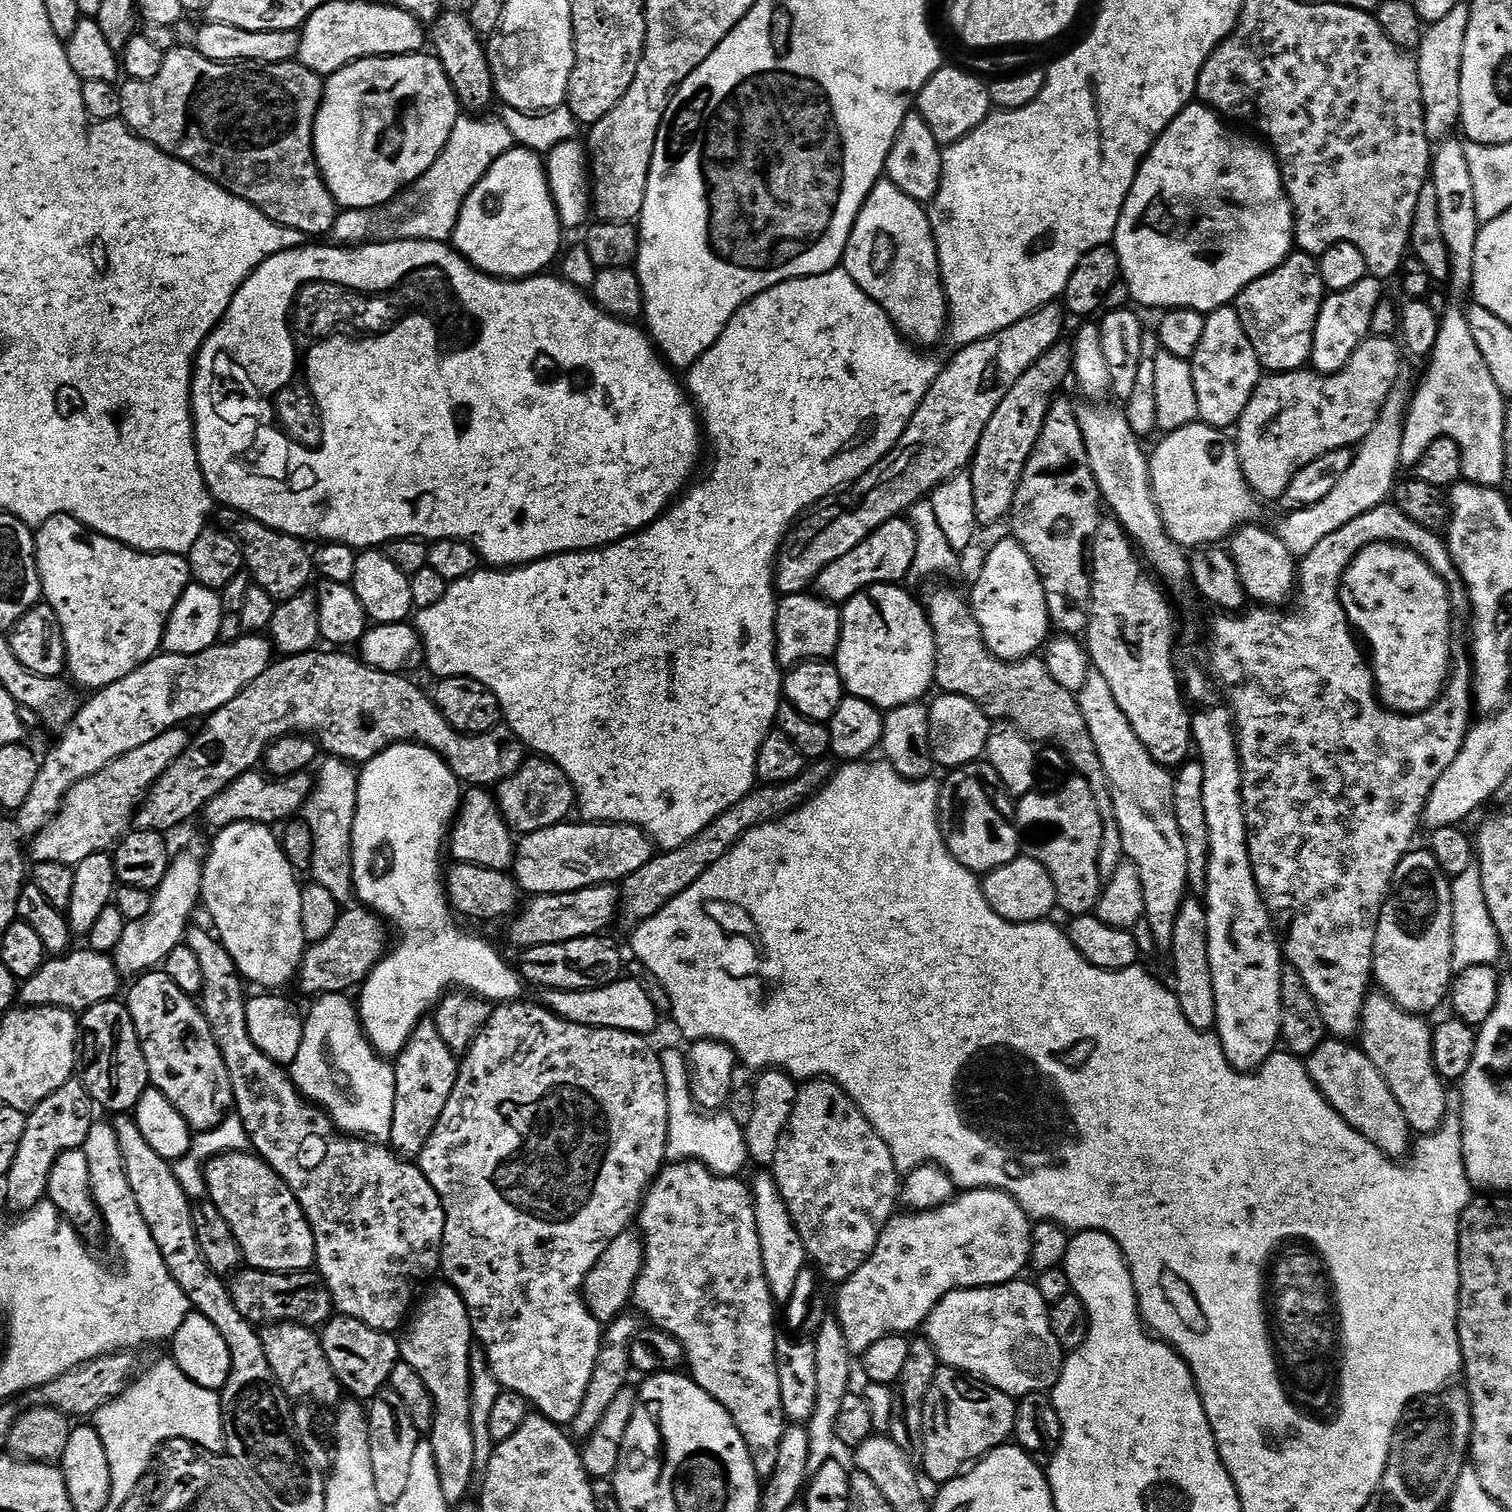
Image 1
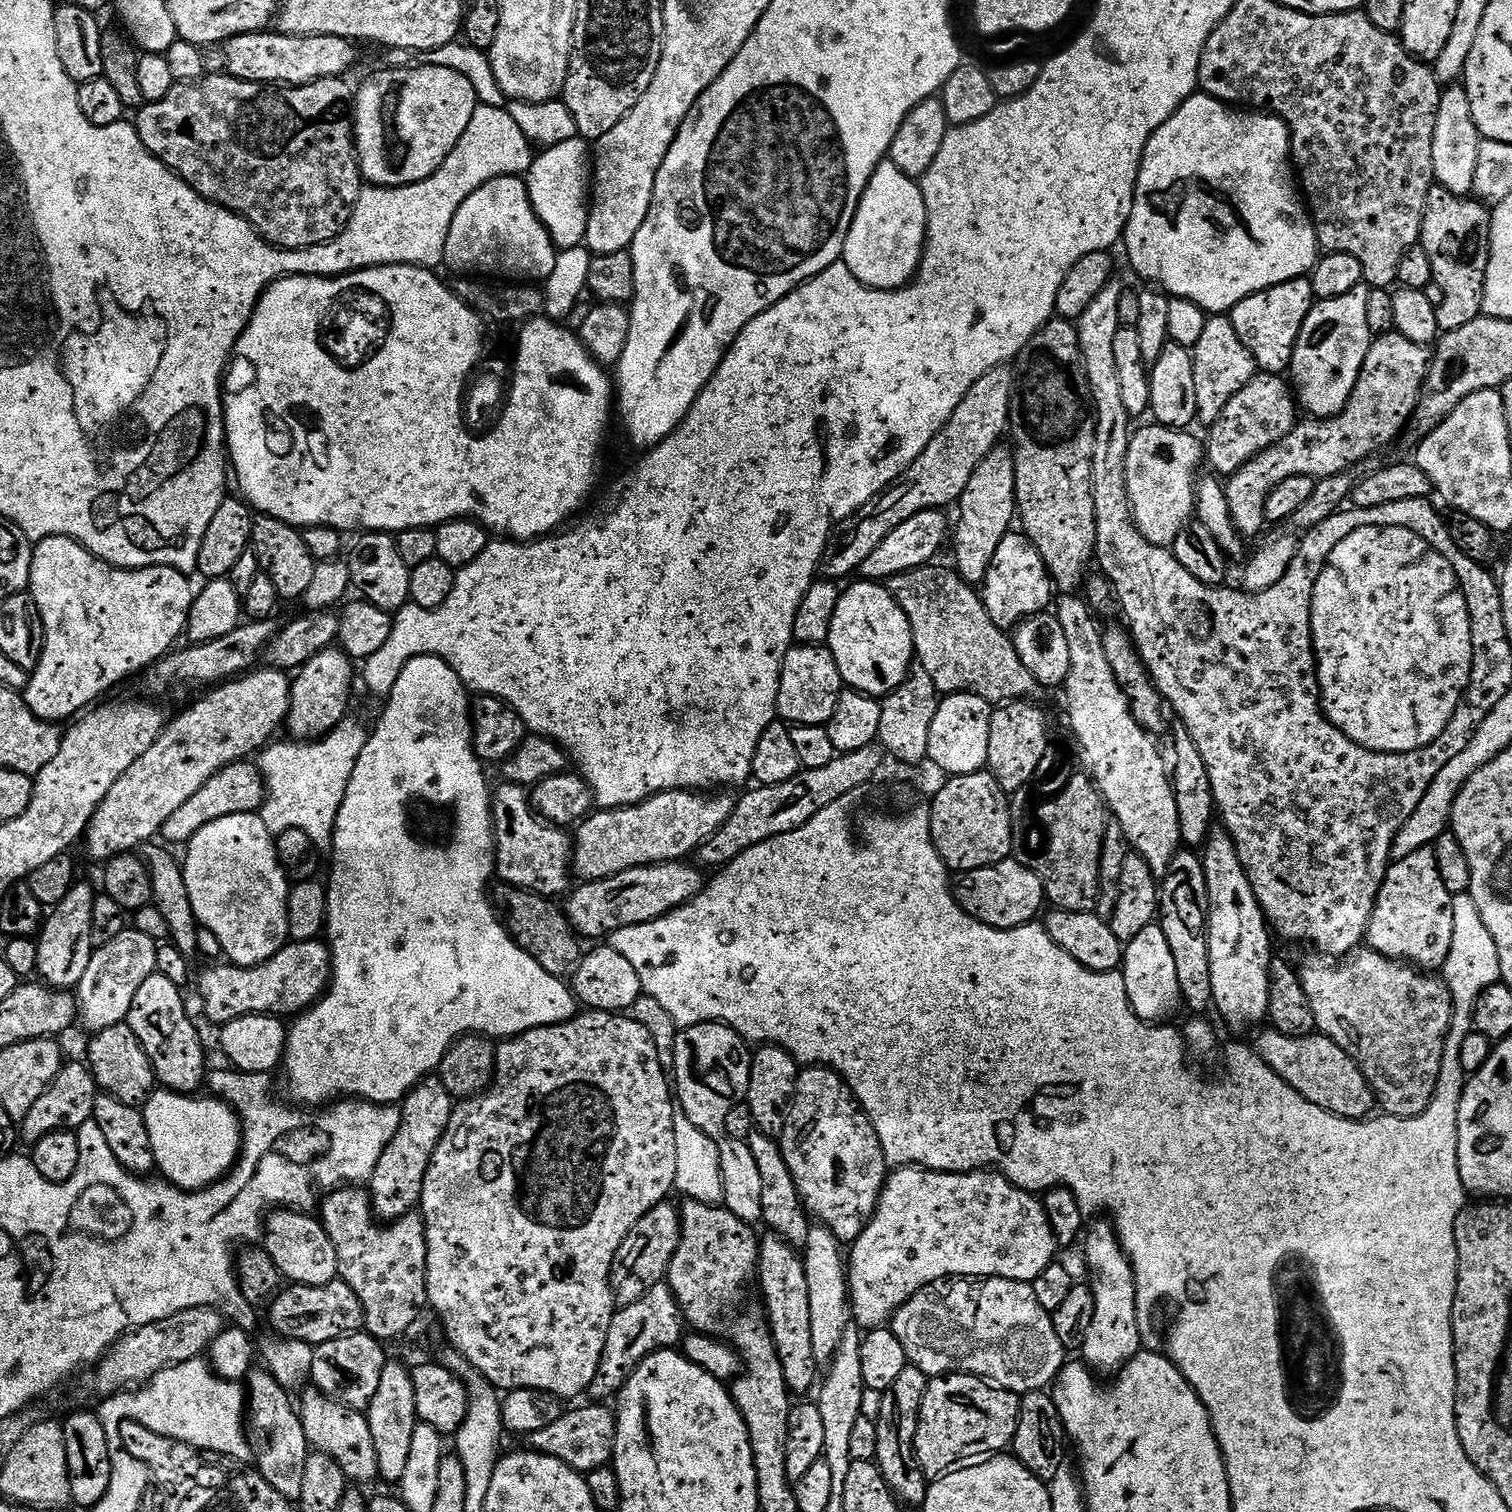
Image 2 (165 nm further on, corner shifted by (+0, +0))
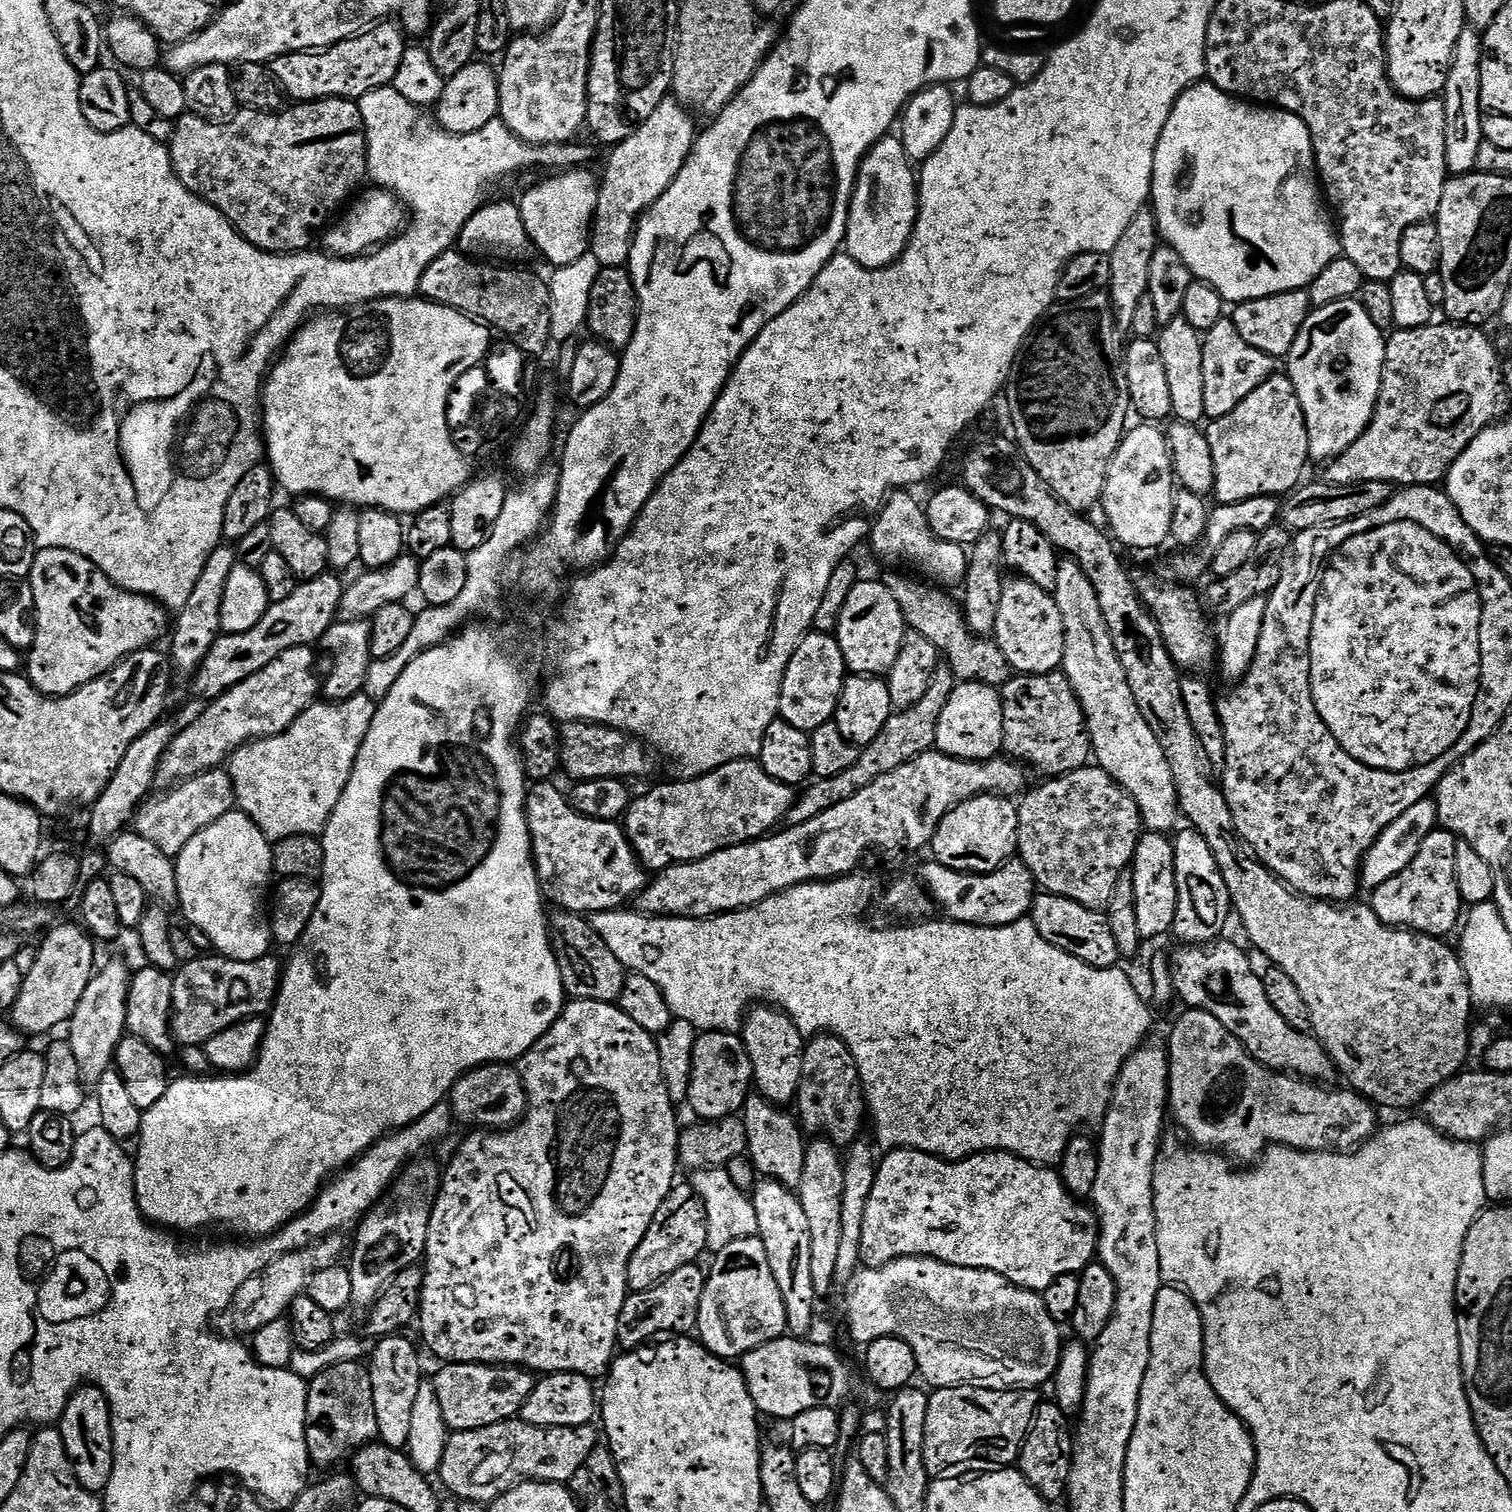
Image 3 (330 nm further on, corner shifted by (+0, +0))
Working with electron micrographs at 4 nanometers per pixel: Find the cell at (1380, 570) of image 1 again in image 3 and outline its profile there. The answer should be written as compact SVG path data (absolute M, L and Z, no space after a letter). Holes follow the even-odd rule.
M1402 520L1398 524L1392 524L1392 522L1386 522L1386 524L1369 525L1368 528L1362 530L1362 534L1358 534L1354 538L1350 538L1345 544L1336 549L1330 557L1330 563L1323 569L1320 578L1320 593L1316 595L1316 609L1314 610L1314 622L1312 623L1312 633L1310 634L1310 650L1308 651L1308 657L1310 658L1310 686L1312 687L1312 701L1314 706L1318 710L1318 714L1322 718L1322 722L1326 722L1326 726L1330 730L1330 734L1334 734L1334 738L1342 746L1342 750L1346 750L1346 754L1350 754L1358 762L1362 762L1362 766L1370 769L1371 771L1389 771L1391 773L1402 773L1417 771L1419 767L1425 767L1427 763L1434 762L1435 759L1442 758L1446 751L1452 751L1459 744L1460 740L1464 738L1468 733L1468 728L1471 728L1472 718L1474 714L1475 703L1478 702L1478 697L1482 692L1483 680L1484 680L1484 666L1483 666L1483 641L1482 641L1482 621L1484 621L1484 598L1480 602L1476 602L1474 598L1474 606L1472 606L1472 596L1470 596L1470 606L1454 606L1458 602L1448 602L1448 606L1444 606L1444 612L1442 616L1438 614L1416 614L1416 612L1422 612L1422 610L1416 610L1412 608L1414 604L1414 598L1416 598L1416 588L1414 584L1416 582L1416 576L1412 572L1406 572L1406 570L1400 570L1400 568L1394 568L1390 562L1388 562L1388 554L1392 552L1388 546L1396 546L1394 542L1396 540L1406 540L1406 530L1412 530L1410 526L1410 520Z

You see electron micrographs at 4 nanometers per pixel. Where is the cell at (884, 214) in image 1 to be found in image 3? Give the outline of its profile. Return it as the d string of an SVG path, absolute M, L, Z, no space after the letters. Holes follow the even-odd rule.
M889 134L870 149L856 171L856 186L852 189L852 204L848 207L846 252L860 264L861 269L885 268L893 264L906 250L916 225L918 207L918 176L913 161L909 160L899 135Z

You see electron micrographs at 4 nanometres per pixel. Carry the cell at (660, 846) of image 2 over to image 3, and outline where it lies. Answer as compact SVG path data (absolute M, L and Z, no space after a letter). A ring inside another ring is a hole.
M756 758L731 760L705 776L679 779L673 784L660 784L637 800L635 797L623 817L628 843L645 869L701 860L723 848L759 840L787 817L794 803L793 789L770 778Z

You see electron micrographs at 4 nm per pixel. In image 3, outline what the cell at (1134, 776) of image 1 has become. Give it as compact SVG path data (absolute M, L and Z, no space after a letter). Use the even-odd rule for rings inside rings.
M1087 582L1080 584L1066 585L1064 593L1059 593L1058 596L1060 613L1064 623L1062 671L1068 677L1068 681L1072 683L1072 689L1076 691L1076 696L1084 711L1084 722L1088 725L1088 737L1092 739L1092 756L1095 763L1103 768L1106 774L1115 778L1124 790L1134 798L1140 811L1143 827L1147 831L1171 833L1177 827L1175 824L1176 816L1178 820L1178 801L1174 778L1170 774L1170 762L1166 762L1166 754L1162 750L1158 738L1154 738L1154 730L1150 730L1146 718L1142 718L1142 710L1130 690L1126 670L1122 670L1122 662L1114 650L1114 642L1110 638L1106 618L1102 618L1102 610L1098 606L1094 586Z

